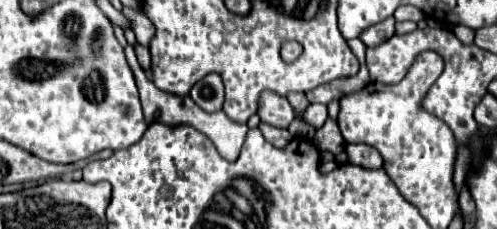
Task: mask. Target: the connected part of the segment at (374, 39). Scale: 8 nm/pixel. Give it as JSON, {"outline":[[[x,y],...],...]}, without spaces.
{"outline":[[[389,16],[389,20],[383,20],[381,24],[373,24],[365,28],[365,32],[361,34],[361,42],[365,46],[375,46],[375,44],[381,44],[383,40],[389,40],[389,36],[393,34],[395,34],[395,18]]]}

